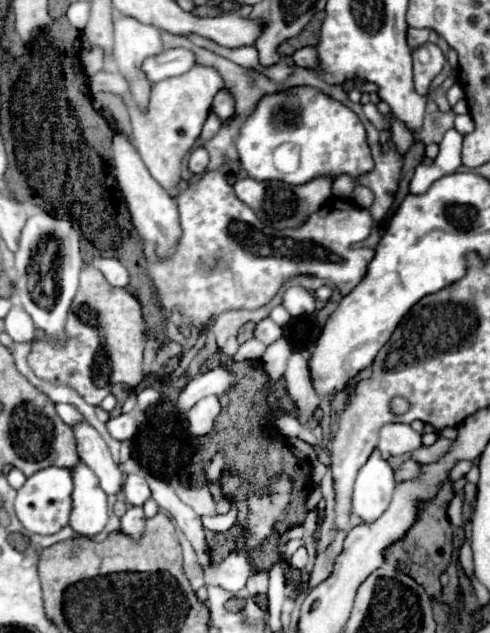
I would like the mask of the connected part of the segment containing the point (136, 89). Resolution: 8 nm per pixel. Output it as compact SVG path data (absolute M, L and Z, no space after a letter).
M117 16L115 18L115 46L113 46L113 58L115 58L115 64L119 68L119 72L129 80L131 84L131 96L133 100L137 102L139 108L145 108L147 102L149 102L149 82L145 80L143 72L141 72L141 62L149 56L155 56L163 50L161 46L161 36L159 36L159 30L149 26L149 24L143 24L139 22L137 18L131 18L131 16Z

